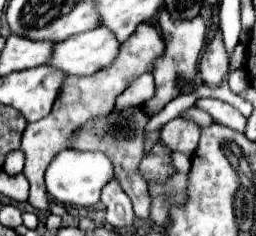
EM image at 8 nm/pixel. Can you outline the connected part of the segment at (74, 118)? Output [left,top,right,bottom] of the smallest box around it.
[22,22,164,212]

